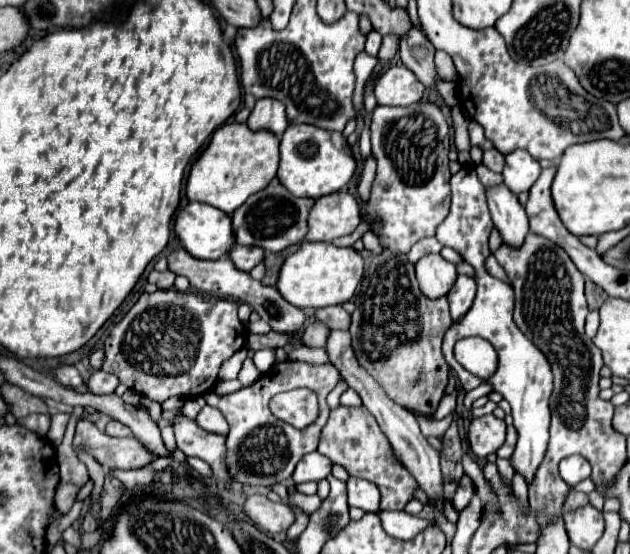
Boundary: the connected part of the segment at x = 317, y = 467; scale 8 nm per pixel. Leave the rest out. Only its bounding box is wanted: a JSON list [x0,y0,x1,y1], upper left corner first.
[292,451,332,485]

